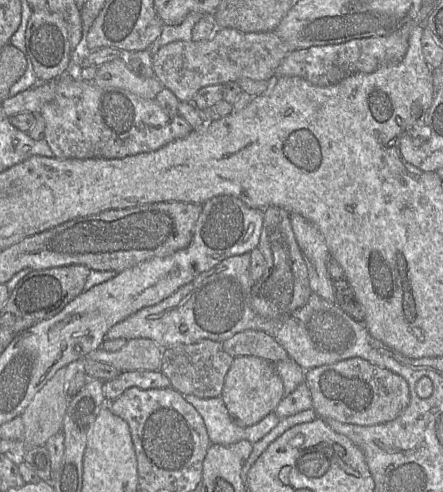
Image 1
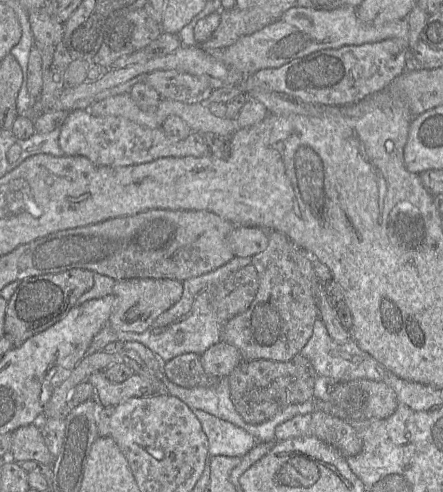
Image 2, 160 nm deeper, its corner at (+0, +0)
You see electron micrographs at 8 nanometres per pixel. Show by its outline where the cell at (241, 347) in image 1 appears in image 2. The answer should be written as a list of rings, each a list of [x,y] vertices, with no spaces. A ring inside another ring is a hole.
[[[223,341],[209,347],[201,355],[203,369],[212,377],[228,377],[242,362],[243,358],[239,350]]]

